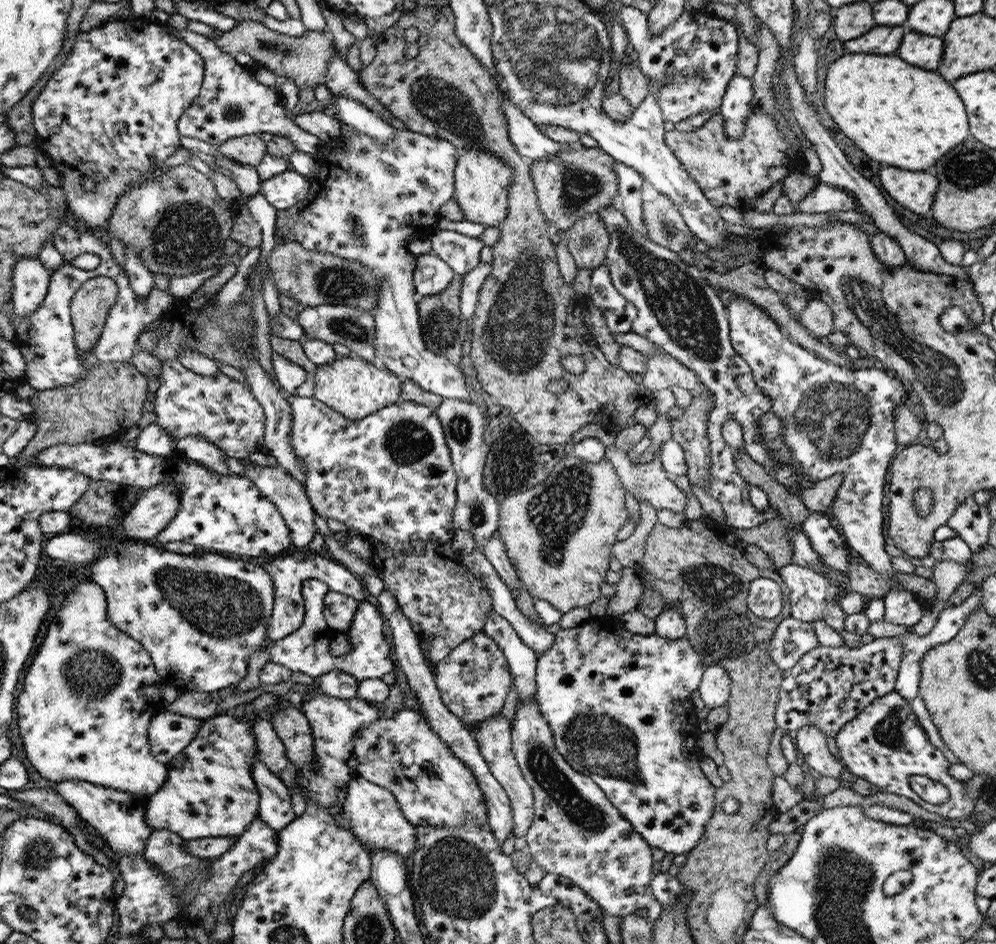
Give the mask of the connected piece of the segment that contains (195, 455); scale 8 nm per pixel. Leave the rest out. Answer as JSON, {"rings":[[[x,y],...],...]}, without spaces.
{"rings":[[[188,436],[178,440],[176,450],[183,456],[204,464],[210,470],[213,469],[220,476],[229,476],[232,473],[226,464],[228,456],[201,436]]]}

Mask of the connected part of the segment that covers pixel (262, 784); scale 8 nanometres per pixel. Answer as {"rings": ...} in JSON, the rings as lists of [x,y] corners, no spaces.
{"rings":[[[257,759],[254,760],[252,773],[261,795],[258,818],[276,832],[280,832],[296,818],[290,800],[291,792],[288,792],[288,788],[278,776],[274,776],[270,769]]]}

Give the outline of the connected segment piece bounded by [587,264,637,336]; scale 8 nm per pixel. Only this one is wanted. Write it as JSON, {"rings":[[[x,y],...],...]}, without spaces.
{"rings":[[[606,264],[593,270],[588,289],[587,295],[592,304],[602,312],[610,332],[615,336],[630,332],[632,321],[637,317],[637,308],[614,288]]]}

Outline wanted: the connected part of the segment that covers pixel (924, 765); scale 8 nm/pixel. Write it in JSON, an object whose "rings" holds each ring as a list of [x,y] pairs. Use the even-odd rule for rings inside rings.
{"rings":[[[895,690],[878,697],[872,704],[863,708],[862,712],[846,722],[835,738],[842,764],[856,777],[860,776],[875,784],[880,791],[906,796],[928,812],[936,812],[947,819],[970,818],[971,812],[974,812],[975,800],[964,793],[967,781],[956,780],[949,773],[948,769],[952,764],[942,755],[942,751],[929,741],[926,731],[920,726],[911,709],[910,700]],[[912,774],[928,776],[945,784],[949,790],[947,802],[933,805],[919,797],[908,781]]]}

